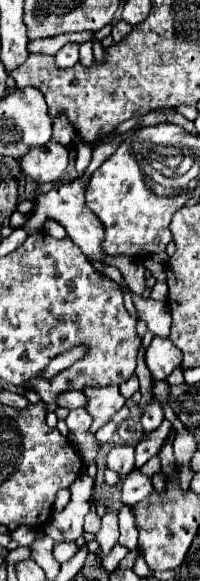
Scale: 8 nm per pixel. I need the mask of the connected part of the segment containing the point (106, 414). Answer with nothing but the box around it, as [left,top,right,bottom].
[85,385,125,433]

